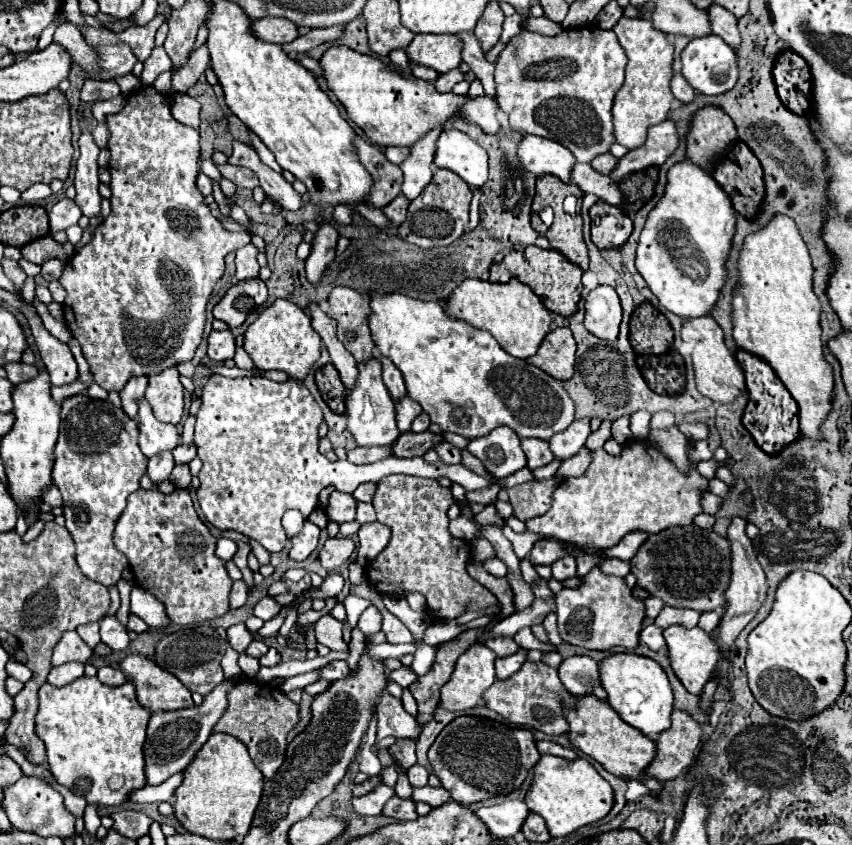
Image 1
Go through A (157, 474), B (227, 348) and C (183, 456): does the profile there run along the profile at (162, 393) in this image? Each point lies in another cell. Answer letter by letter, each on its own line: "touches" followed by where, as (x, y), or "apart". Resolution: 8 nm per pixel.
A: apart
B: apart
C: apart

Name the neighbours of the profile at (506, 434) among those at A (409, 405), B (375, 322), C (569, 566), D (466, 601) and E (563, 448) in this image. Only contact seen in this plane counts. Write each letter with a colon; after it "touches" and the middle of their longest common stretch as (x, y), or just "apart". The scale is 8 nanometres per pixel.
A: apart
B: touches (496, 427)
C: apart
D: apart
E: apart

